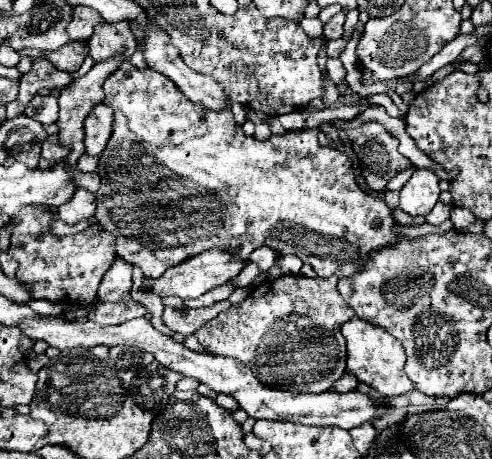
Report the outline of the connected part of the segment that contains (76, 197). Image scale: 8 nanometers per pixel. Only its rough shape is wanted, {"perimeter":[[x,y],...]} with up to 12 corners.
{"perimeter":[[77,188],[57,208],[67,224],[95,216],[95,194]]}

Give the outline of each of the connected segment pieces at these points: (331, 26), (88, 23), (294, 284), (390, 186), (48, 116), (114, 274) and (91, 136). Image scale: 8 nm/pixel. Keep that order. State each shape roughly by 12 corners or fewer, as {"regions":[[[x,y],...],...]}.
{"regions":[[[343,12],[323,26],[325,38],[341,38],[343,34]],[[73,6],[67,34],[87,42],[101,14],[89,6]],[[335,276],[267,278],[199,344],[325,392],[353,316]],[[415,168],[400,172],[389,181],[387,190],[401,190],[411,177]],[[33,96],[25,116],[53,124],[59,114],[55,96]],[[115,260],[97,292],[101,302],[129,302],[131,266]],[[97,104],[83,122],[85,148],[99,156],[111,136],[113,110]]]}

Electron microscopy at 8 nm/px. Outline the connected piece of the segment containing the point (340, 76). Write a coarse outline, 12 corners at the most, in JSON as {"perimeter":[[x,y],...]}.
{"perimeter":[[327,58],[327,78],[343,82],[347,72],[339,58]]}

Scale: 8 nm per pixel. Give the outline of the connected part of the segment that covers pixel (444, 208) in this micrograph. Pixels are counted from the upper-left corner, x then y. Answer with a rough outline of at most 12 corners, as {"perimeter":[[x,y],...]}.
{"perimeter":[[437,202],[427,214],[429,224],[441,224],[449,218],[453,206]]}

